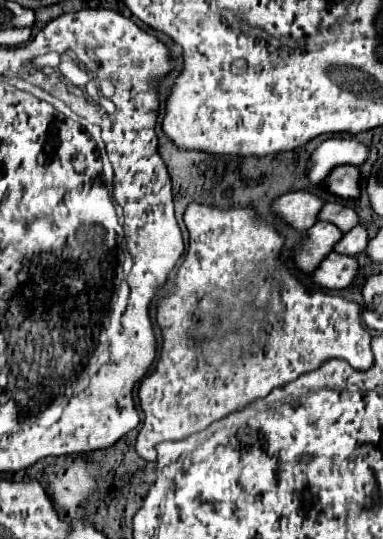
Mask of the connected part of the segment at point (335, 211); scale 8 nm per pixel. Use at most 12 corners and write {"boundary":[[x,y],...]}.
{"boundary":[[325,203],[317,219],[349,231],[357,225],[351,207]]}

